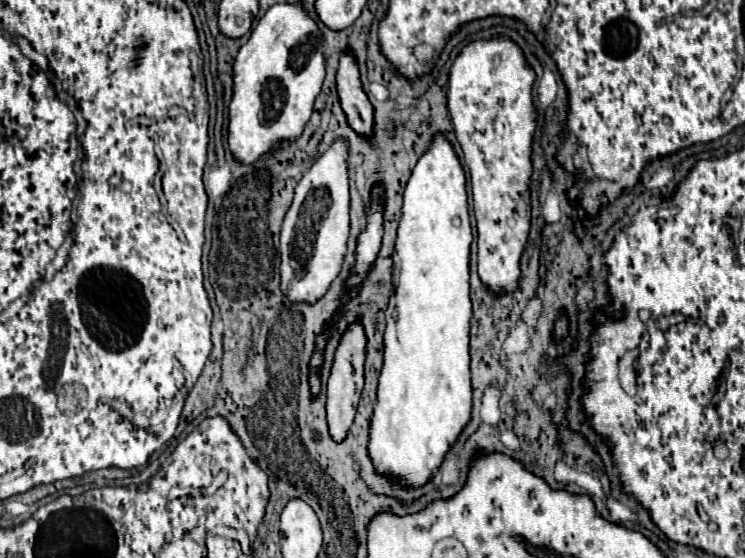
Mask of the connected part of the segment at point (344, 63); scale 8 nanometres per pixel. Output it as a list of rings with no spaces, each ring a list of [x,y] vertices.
[[[348,53],[340,55],[340,69],[336,75],[336,85],[338,85],[338,95],[340,95],[340,103],[346,113],[348,125],[358,135],[372,139],[372,135],[374,135],[374,109],[372,109],[366,93],[362,91],[356,59]]]

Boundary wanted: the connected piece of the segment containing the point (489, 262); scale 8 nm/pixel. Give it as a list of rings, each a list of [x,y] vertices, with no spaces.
[[[490,39],[490,41],[474,41],[470,43],[454,61],[452,71],[450,71],[450,89],[448,89],[448,111],[450,111],[450,119],[456,131],[456,139],[464,151],[464,159],[466,165],[470,169],[470,183],[472,183],[473,209],[474,217],[476,217],[476,227],[480,229],[480,239],[478,239],[478,273],[480,279],[494,291],[514,291],[520,279],[520,255],[526,247],[526,239],[528,239],[528,231],[530,231],[530,201],[526,199],[528,195],[528,185],[530,185],[530,173],[532,173],[532,165],[530,165],[530,145],[532,145],[532,133],[536,129],[536,115],[534,115],[534,105],[532,105],[532,83],[534,83],[534,71],[526,65],[522,51],[518,49],[516,43],[508,41],[508,39]]]

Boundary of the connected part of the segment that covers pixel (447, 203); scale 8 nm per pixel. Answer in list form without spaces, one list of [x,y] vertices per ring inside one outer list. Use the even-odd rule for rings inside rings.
[[[442,133],[416,163],[404,191],[402,219],[398,227],[392,297],[386,309],[384,367],[378,383],[378,401],[370,425],[368,453],[382,475],[396,477],[402,485],[424,485],[438,471],[452,443],[470,421],[470,243],[472,227],[468,215],[466,177],[462,165]]]

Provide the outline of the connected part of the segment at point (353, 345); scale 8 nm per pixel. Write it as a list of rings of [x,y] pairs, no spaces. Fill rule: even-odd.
[[[360,321],[350,323],[348,329],[342,333],[338,349],[334,353],[334,363],[332,363],[332,371],[330,371],[330,379],[328,379],[328,427],[330,427],[330,435],[336,441],[342,441],[348,433],[348,429],[352,427],[354,421],[354,413],[360,401],[360,393],[364,387],[364,359],[366,359],[366,333],[364,333],[364,325]]]

